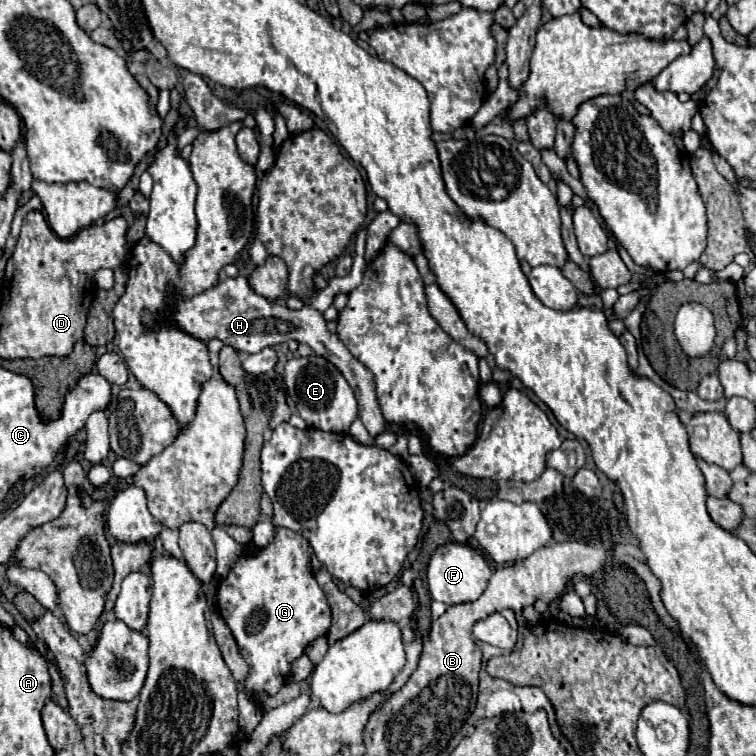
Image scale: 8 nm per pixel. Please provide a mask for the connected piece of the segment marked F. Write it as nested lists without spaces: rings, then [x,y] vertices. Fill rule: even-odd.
[[[447,542],[439,546],[427,566],[427,578],[429,578],[429,594],[433,600],[445,602],[445,604],[461,604],[461,602],[473,602],[477,600],[491,576],[491,568],[485,562],[485,558],[473,550],[469,544],[457,544],[457,542]]]

